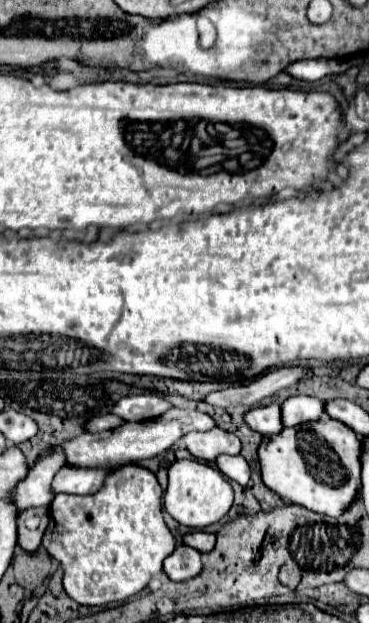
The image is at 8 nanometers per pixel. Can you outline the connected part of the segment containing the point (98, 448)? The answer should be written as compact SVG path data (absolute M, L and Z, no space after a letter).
M171 409L155 419L137 421L137 423L123 423L117 429L101 431L101 433L81 433L75 439L63 441L59 447L65 455L65 465L73 467L115 467L121 463L139 463L143 459L155 457L167 451L175 441L179 441L189 431L209 431L215 427L215 421L201 411L189 409Z

